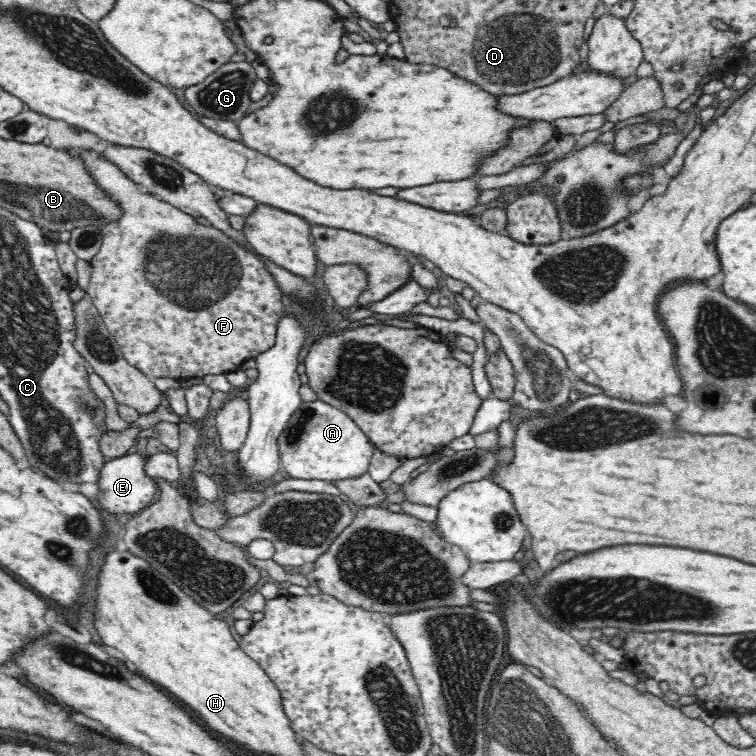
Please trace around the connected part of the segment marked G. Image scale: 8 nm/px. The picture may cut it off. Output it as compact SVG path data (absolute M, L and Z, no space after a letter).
M245 61L230 62L207 76L200 84L185 89L184 97L188 104L202 116L208 116L208 118L214 118L214 120L237 122L242 116L248 114L248 110L252 106L253 100L250 98L250 90L258 79L250 63Z

